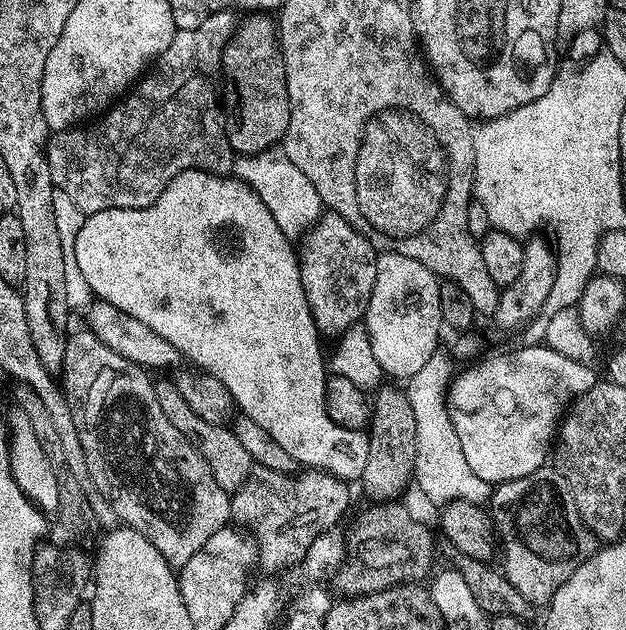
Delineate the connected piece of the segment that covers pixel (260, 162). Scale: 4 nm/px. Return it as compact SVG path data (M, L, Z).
M280 149L238 157L233 163L232 173L252 188L259 200L267 206L267 212L275 216L275 224L283 228L290 240L307 235L323 213L321 197L307 176L303 176L303 172L299 172L299 168L295 168L295 164L291 164L291 160Z

